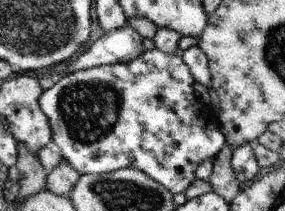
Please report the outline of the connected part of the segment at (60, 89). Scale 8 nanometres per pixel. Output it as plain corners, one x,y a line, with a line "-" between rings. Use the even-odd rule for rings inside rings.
154,48
153,50
145,50
135,60
112,64
109,66
94,66
76,70
59,76
55,80
55,85
47,89
40,99
41,108
50,118
52,140
61,151
61,157
67,159
71,166
82,174
98,174
115,172
120,168
136,168
147,173
151,178
155,178
164,187
168,188
173,194
182,193
196,179
196,168
199,163
206,160
212,160
215,155
227,143
226,137
221,129
218,115
212,115
210,107
206,107
202,100
194,99
194,79
190,66
183,60
180,55
167,54

